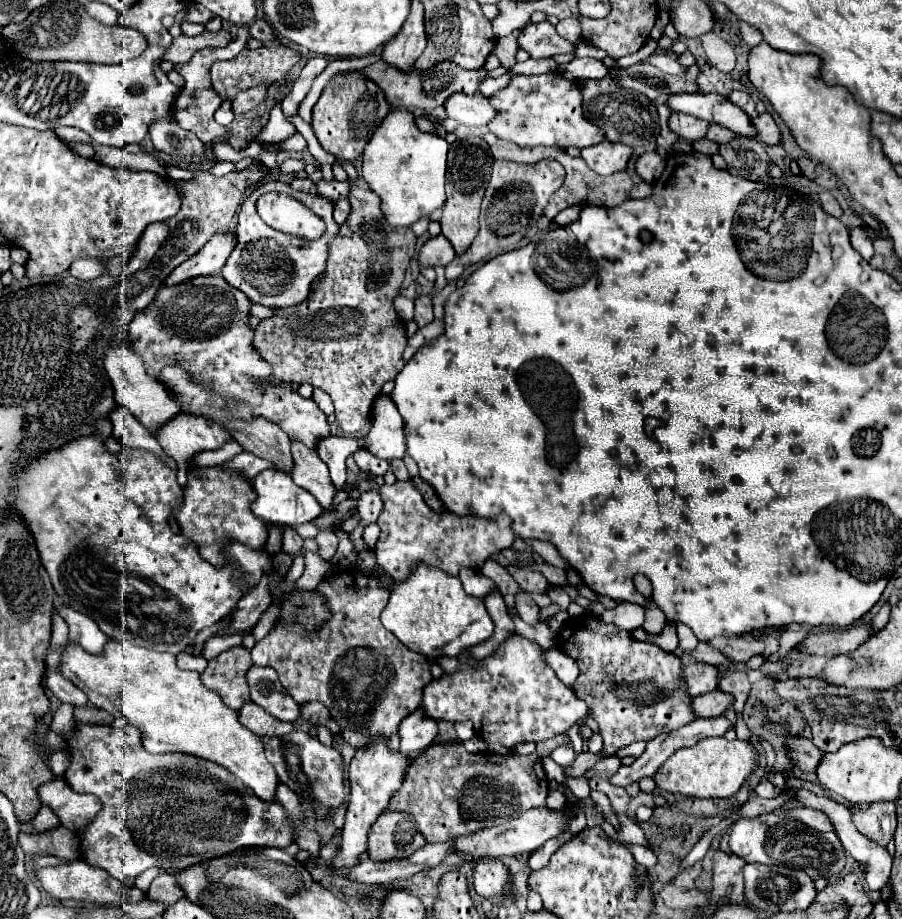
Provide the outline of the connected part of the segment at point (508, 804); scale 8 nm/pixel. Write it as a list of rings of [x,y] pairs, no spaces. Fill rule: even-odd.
[[[436,743],[426,753],[420,753],[410,765],[402,787],[390,801],[392,811],[408,811],[416,817],[416,823],[428,843],[444,843],[452,837],[468,835],[484,827],[492,827],[498,819],[510,819],[532,807],[546,807],[548,777],[542,769],[542,761],[532,755],[494,755],[494,753],[468,753],[458,745]]]

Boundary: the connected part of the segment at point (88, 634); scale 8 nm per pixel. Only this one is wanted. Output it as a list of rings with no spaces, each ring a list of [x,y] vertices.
[[[60,605],[58,607],[58,615],[68,623],[70,627],[70,637],[68,641],[74,641],[78,645],[82,645],[88,653],[102,653],[108,637],[100,631],[100,627],[96,627],[94,619],[80,613],[80,611],[72,611],[72,607],[68,605]]]

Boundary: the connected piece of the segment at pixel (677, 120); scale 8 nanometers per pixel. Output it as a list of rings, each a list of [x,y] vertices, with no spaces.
[[[670,113],[670,121],[668,121],[670,129],[686,141],[698,141],[706,137],[708,131],[708,123],[702,119],[696,119],[692,115],[684,115],[684,113]]]

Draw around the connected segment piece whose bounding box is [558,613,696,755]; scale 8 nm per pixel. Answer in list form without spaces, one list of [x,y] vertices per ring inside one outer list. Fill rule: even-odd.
[[[590,613],[570,619],[558,633],[558,645],[580,665],[580,677],[572,689],[588,703],[600,725],[604,755],[614,755],[634,741],[650,741],[660,733],[676,731],[696,719],[690,711],[690,697],[682,689],[680,657],[674,653],[638,641],[628,631],[606,625]]]

